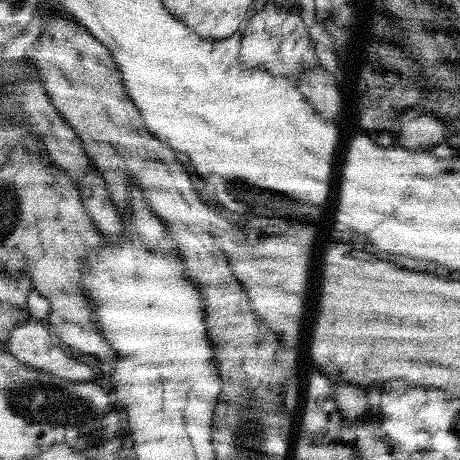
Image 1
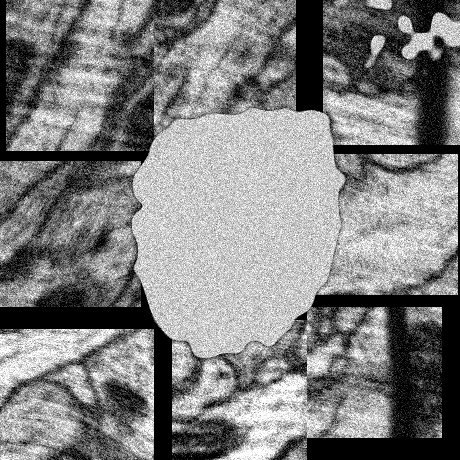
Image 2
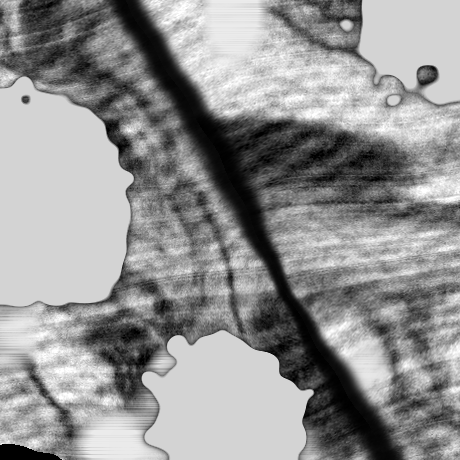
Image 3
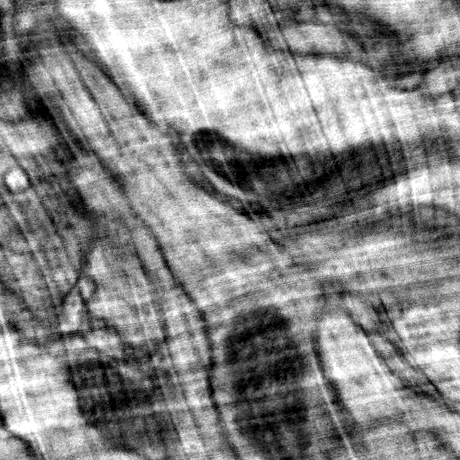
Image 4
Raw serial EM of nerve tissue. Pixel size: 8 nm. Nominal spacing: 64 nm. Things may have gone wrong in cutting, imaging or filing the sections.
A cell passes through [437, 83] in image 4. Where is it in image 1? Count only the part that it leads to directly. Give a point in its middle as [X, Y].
[418, 135]

